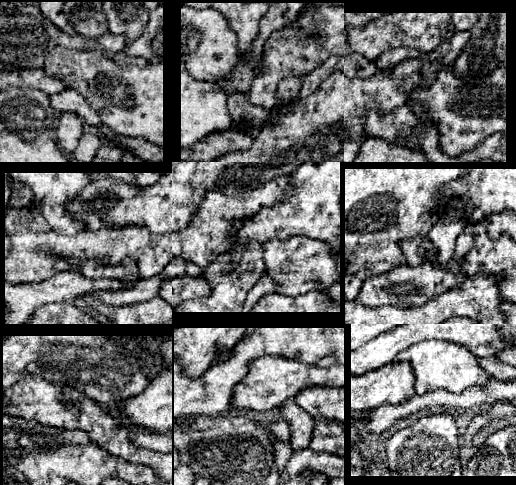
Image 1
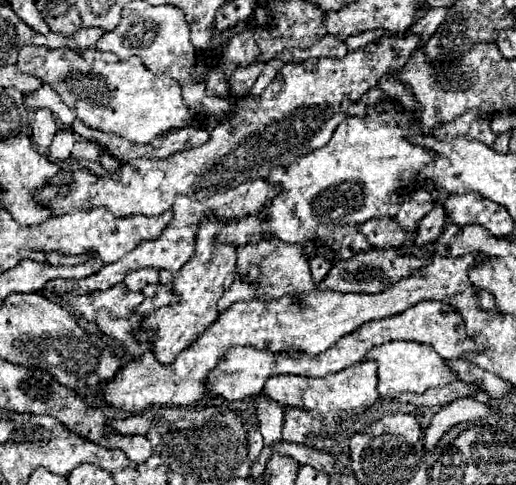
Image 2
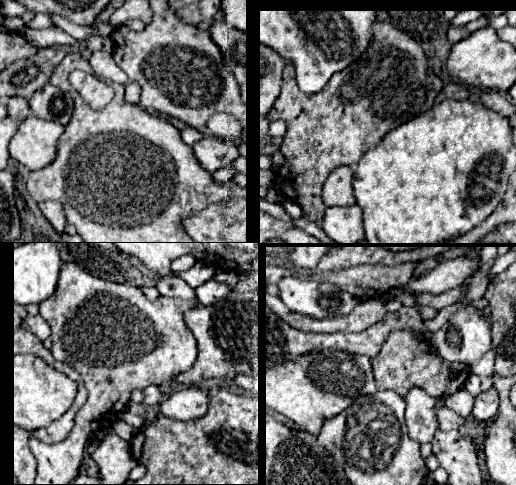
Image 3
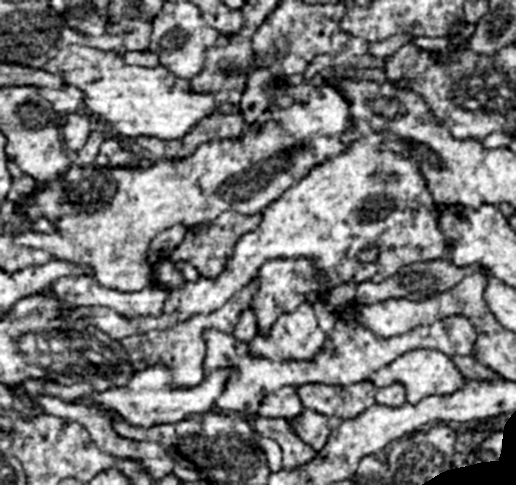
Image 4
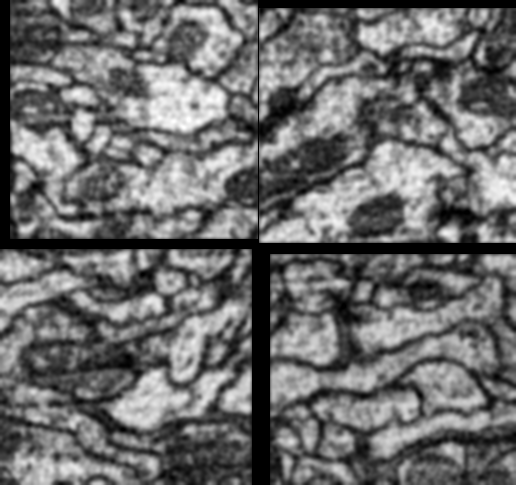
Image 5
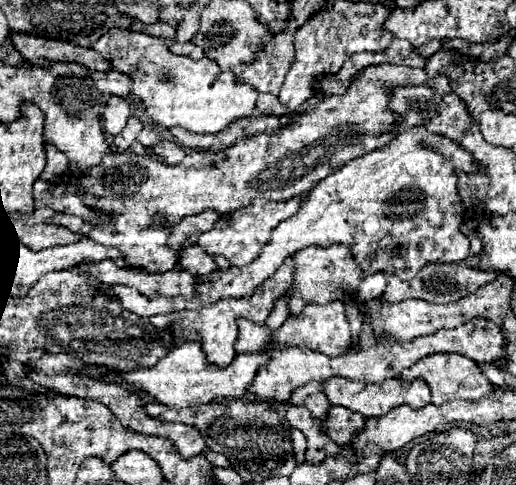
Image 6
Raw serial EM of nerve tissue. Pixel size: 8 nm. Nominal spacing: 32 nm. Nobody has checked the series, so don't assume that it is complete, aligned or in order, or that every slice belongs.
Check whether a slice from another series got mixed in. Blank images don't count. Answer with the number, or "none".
3

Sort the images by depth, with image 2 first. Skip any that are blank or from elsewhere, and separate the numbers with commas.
2, 1, 5, 6, 4

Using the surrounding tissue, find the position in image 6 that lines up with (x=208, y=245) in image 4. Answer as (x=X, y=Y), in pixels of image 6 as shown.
(x=238, y=234)

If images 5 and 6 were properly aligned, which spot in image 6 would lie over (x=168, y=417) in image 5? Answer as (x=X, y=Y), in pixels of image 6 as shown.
(x=210, y=391)

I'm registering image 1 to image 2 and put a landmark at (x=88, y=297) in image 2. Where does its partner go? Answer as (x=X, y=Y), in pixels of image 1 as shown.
(x=124, y=309)

